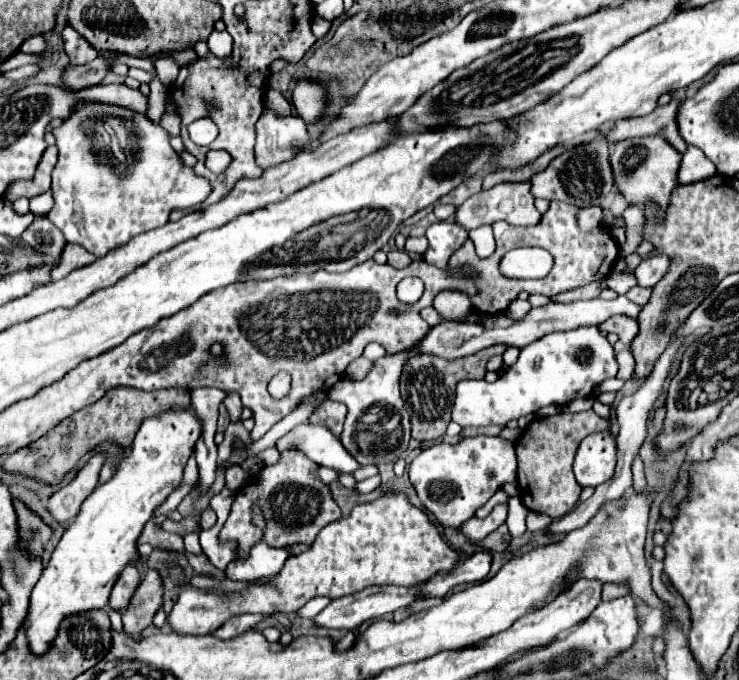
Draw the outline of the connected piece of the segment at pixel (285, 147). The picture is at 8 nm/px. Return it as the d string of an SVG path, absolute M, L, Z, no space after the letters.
M271 108L263 110L255 130L257 130L255 158L263 170L293 158L297 152L293 150L291 142L295 140L309 142L305 122L299 116L295 114L277 116L277 112Z

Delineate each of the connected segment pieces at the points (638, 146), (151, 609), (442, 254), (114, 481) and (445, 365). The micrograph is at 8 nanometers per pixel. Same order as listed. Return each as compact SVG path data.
M647 136L647 138L635 138L635 140L623 140L617 142L611 152L611 170L615 178L615 188L623 194L627 200L627 206L639 206L645 208L645 204L655 204L655 222L661 224L665 218L665 210L671 200L671 190L679 184L677 172L681 164L681 154L665 142L661 136Z
M149 570L139 584L129 608L123 614L123 626L127 634L141 634L151 626L153 616L163 606L163 580L157 570Z
M435 222L427 228L425 238L429 246L423 252L423 260L433 266L445 266L451 254L469 238L469 232L455 222Z
M191 406L183 410L171 408L143 420L131 448L123 454L117 472L109 482L99 484L81 504L81 512L73 524L67 526L49 564L43 568L39 582L33 586L27 612L29 650L33 654L39 656L49 650L49 642L57 636L59 622L65 616L105 608L121 570L141 558L137 540L143 526L181 484L183 468L191 458L201 432L201 420Z
M489 346L487 350L479 350L479 354L471 354L467 358L459 360L445 360L435 358L433 354L419 354L415 358L407 360L407 366L403 366L401 374L401 396L407 406L407 412L411 414L411 434L415 440L439 440L447 424L451 422L451 402L455 398L455 386L457 382L465 378L483 378L485 376L485 364L491 356L503 354L503 346Z

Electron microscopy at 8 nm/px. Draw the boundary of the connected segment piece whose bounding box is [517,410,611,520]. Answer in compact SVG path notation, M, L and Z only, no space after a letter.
M561 412L547 418L535 418L517 440L517 482L523 504L533 512L549 514L553 520L571 512L579 500L581 486L573 476L573 458L579 442L593 432L609 430L609 420L587 412Z

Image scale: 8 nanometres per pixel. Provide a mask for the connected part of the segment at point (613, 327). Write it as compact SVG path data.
M611 316L603 324L599 324L599 330L601 332L615 332L621 338L621 342L631 344L631 340L639 332L639 326L637 326L637 320L633 320L633 318L627 318L627 316Z

